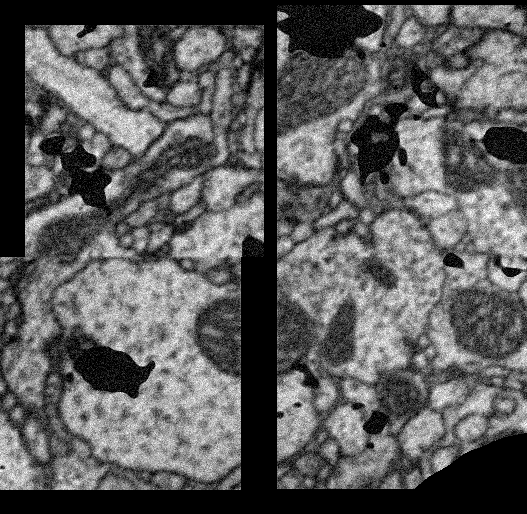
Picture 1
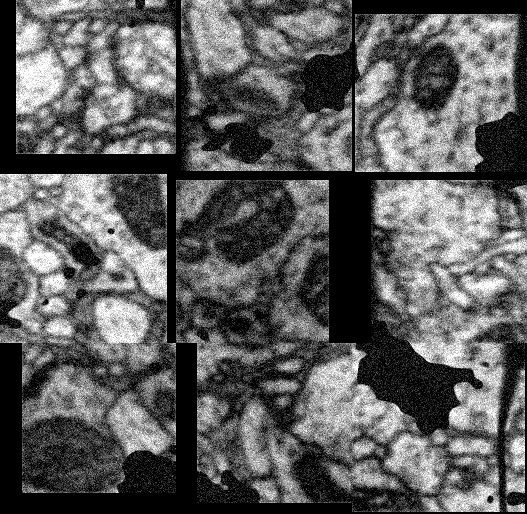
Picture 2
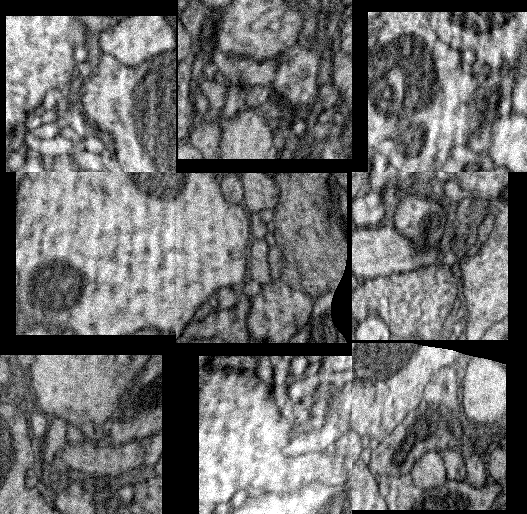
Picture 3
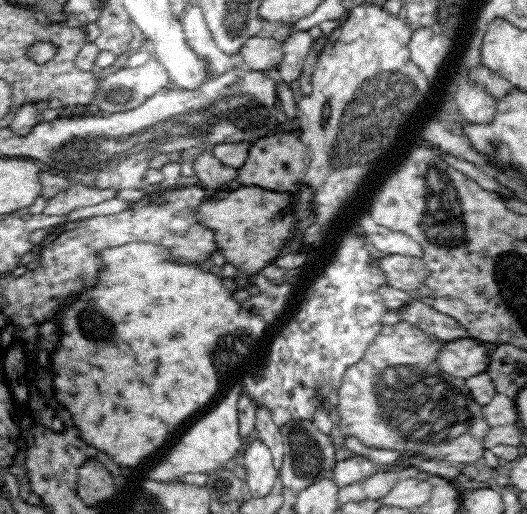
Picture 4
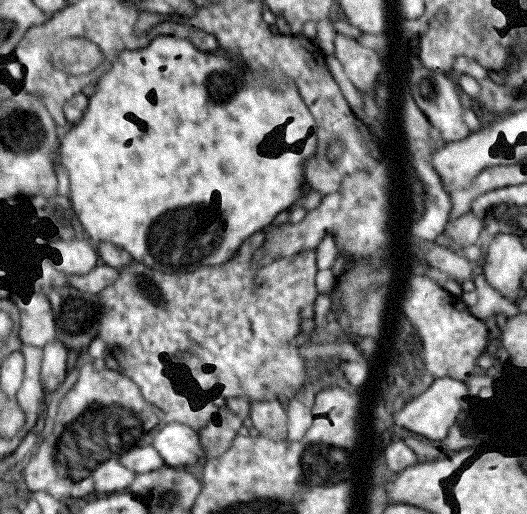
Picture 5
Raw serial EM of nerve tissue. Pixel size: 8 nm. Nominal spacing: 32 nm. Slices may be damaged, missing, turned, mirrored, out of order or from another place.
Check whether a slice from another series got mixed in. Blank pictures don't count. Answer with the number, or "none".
none

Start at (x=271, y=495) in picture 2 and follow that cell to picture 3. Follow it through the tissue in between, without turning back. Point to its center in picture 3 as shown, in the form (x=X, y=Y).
(x=154, y=446)

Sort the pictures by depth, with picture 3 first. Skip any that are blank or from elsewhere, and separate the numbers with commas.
3, 2, 1, 5, 4

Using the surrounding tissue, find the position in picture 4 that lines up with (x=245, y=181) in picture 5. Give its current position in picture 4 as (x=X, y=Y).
(x=188, y=314)

